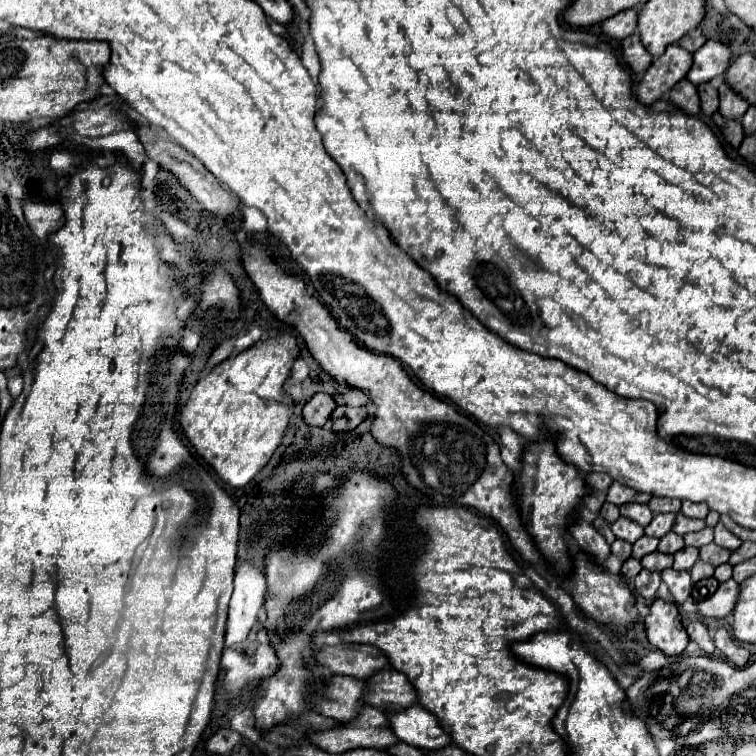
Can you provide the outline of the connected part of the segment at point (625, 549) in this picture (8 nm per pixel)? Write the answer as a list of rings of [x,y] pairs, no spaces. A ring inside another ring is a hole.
[[[615,540],[611,544],[611,554],[617,556],[621,562],[625,562],[627,558],[631,558],[631,544],[627,544],[623,540]]]

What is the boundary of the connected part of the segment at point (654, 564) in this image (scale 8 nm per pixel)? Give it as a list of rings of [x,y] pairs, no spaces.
[[[651,552],[649,556],[641,558],[641,566],[647,568],[647,570],[665,570],[665,568],[671,568],[673,564],[673,556],[667,556],[667,554],[661,554],[661,552]]]

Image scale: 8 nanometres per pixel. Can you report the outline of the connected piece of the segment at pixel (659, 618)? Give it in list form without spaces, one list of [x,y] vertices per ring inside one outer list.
[[[657,598],[651,604],[649,616],[645,618],[645,628],[649,642],[665,656],[679,656],[689,644],[689,636],[681,624],[679,608],[673,602]]]

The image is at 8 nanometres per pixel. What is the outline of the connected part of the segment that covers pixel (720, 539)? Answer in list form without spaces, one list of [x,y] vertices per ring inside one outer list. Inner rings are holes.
[[[719,522],[719,524],[715,526],[715,544],[717,544],[717,546],[723,546],[723,548],[727,548],[727,550],[733,552],[733,550],[737,550],[737,548],[741,546],[741,540],[735,538],[735,534],[727,532],[725,526]]]

